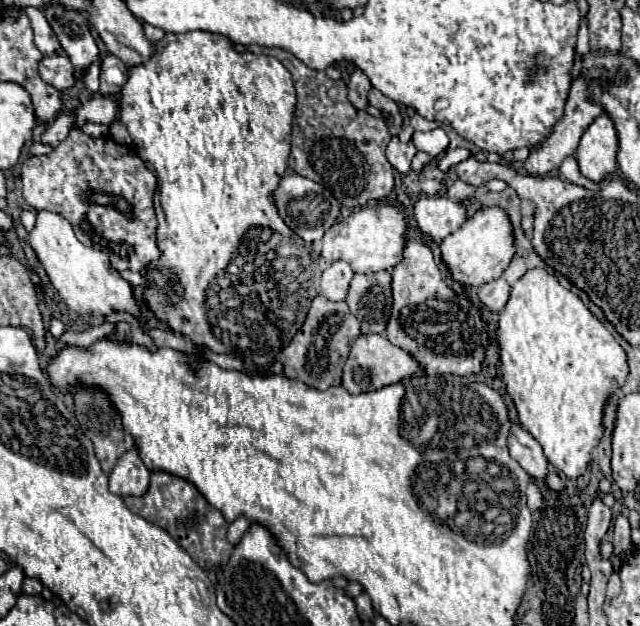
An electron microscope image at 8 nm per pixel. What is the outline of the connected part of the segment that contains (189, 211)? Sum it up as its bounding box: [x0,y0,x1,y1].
[120,31,322,367]

